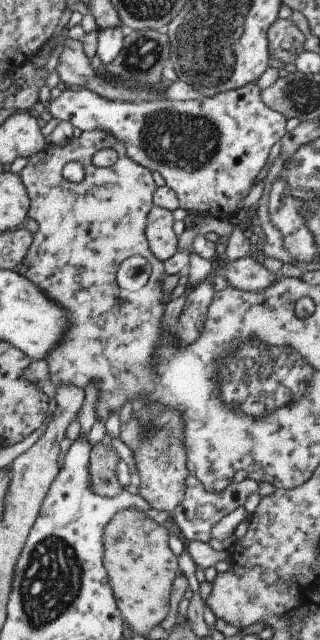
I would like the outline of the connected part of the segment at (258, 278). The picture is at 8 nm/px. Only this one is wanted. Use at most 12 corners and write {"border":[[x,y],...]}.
{"border":[[251,257],[223,267],[223,279],[239,291],[257,293],[275,275]]}

